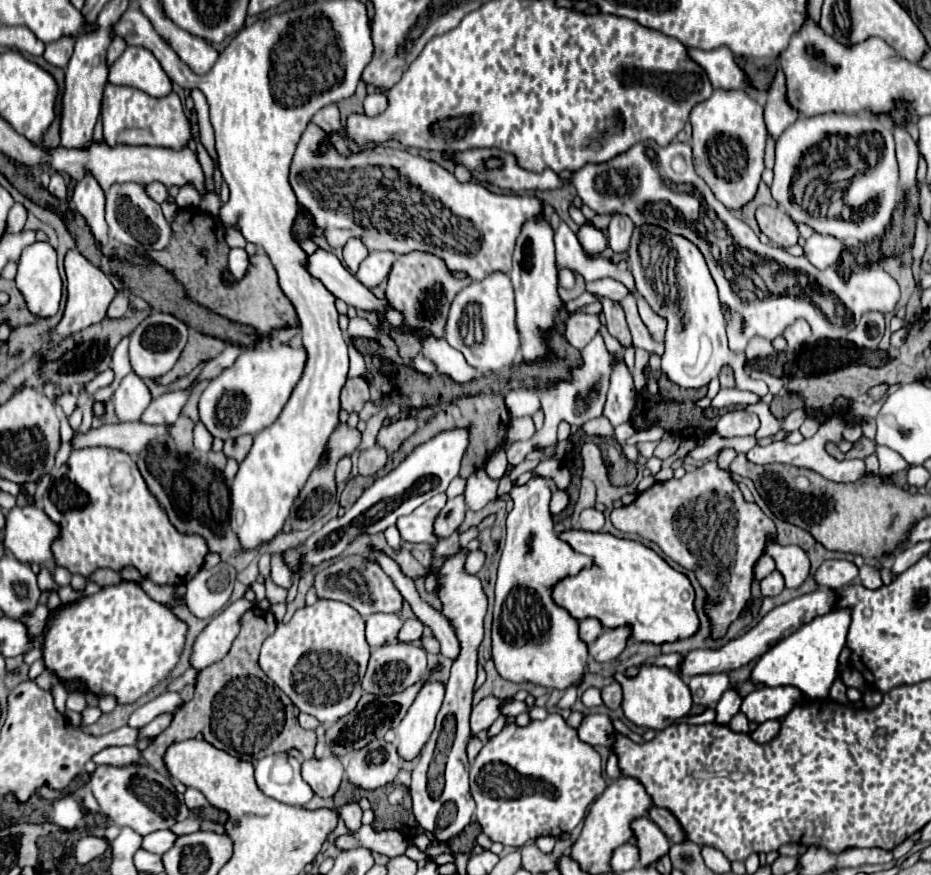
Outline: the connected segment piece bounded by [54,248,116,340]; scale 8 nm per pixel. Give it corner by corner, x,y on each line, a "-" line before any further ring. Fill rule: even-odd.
76,248
66,254
64,260
66,276
68,276
68,300
66,300
66,312
62,322
54,328
54,340
62,340
66,336
76,334
78,330
84,330
92,324
98,324
104,320
108,309
108,304
116,296
116,288
112,286
110,278
92,262
88,262

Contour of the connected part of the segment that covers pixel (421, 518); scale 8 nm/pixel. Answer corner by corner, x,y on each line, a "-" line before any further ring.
438,494
430,498
426,504
416,508
410,516
402,516
396,522
396,528
400,530
400,536
404,542
414,544
438,544
442,538
434,536
434,520
438,518
438,512
446,504
446,494

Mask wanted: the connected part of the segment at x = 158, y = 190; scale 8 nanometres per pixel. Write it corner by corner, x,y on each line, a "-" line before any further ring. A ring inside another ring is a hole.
152,182
146,186
146,194
154,200
154,202
164,202
166,196
168,196
168,190
164,184
158,184
158,182

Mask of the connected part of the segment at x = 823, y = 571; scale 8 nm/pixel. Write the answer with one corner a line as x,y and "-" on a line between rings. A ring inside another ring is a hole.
826,560
814,574
818,586
828,586
834,590
848,586
856,578
858,578
858,568
848,560

